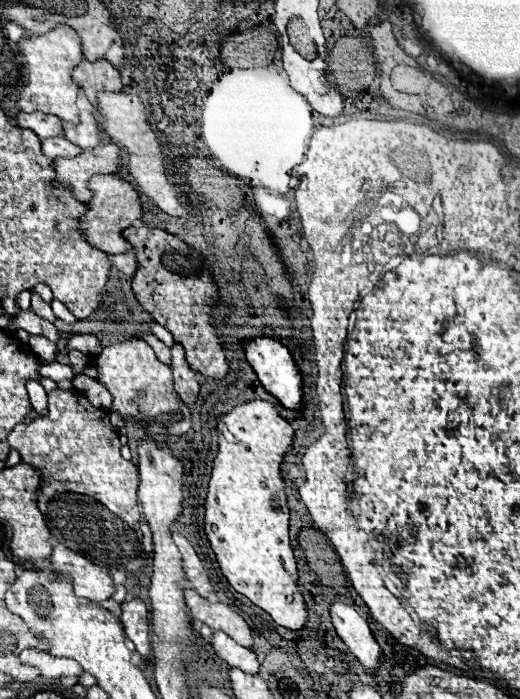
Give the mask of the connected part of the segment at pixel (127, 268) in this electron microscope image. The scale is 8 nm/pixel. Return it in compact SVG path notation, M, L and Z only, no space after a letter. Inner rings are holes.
M128 251L128 253L120 253L120 255L110 255L108 257L112 261L112 267L116 271L120 271L122 275L126 277L132 277L134 271L136 271L136 257L134 257L134 251Z

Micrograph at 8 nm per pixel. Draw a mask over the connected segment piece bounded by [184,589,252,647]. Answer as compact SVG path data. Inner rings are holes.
M184 589L184 599L196 621L206 623L210 629L224 631L226 635L230 635L236 643L244 647L252 647L252 635L250 635L248 623L236 611L232 611L226 603L210 601L198 595L194 589Z

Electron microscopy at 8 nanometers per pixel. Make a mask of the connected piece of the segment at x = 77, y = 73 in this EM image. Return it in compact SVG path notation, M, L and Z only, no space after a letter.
M106 59L80 61L72 71L72 81L80 85L80 89L94 107L98 91L122 91L120 73Z

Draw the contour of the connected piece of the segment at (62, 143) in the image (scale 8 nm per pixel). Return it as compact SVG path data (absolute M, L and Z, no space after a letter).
M56 135L56 137L46 137L42 139L42 153L46 157L64 157L64 155L78 155L82 149L70 143L66 137Z

